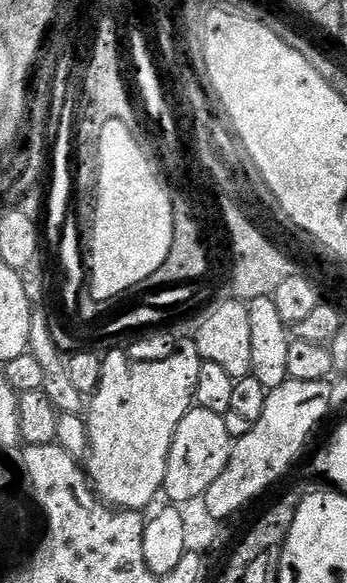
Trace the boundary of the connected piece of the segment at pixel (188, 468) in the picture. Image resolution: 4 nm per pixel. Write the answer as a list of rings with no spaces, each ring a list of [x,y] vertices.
[[[198,406],[191,407],[185,418],[181,418],[169,446],[169,462],[165,466],[165,482],[161,489],[172,505],[186,506],[190,500],[198,501],[225,470],[233,447],[233,435],[227,429],[227,422],[224,417],[213,414],[213,410]]]

